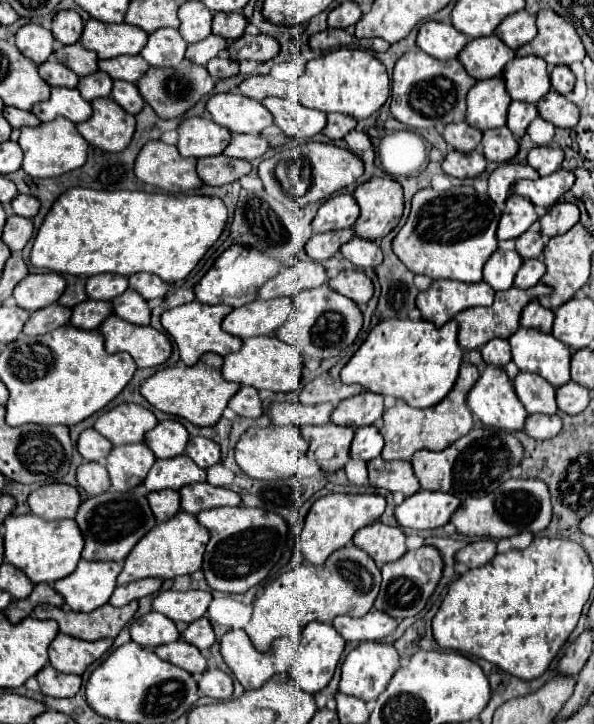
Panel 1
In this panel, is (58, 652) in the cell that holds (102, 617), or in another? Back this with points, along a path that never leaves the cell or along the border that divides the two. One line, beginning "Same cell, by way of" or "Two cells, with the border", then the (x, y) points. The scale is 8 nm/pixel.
Two cells, with the border (60, 633), (68, 634), (73, 638), (80, 638), (81, 640), (88, 640), (91, 642), (94, 642), (95, 640), (101, 640), (101, 638), (114, 639)

